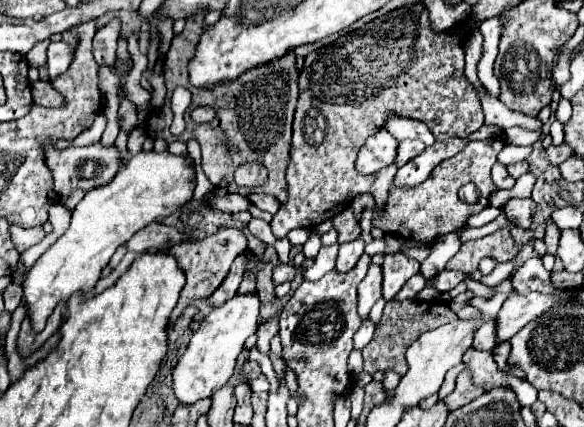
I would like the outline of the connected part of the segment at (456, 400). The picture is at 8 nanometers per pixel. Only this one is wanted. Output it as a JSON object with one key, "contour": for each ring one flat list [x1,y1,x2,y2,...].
{"contour":[[462,370,462,372,458,374,458,378,456,378,456,388,454,388,454,392,446,398,446,404,448,404,450,410,456,410,456,408,466,406,470,400,474,400,476,396,480,396,480,394,484,394,484,392,488,392,488,390,484,390,482,386,474,386,470,372,468,372,468,370]]}

